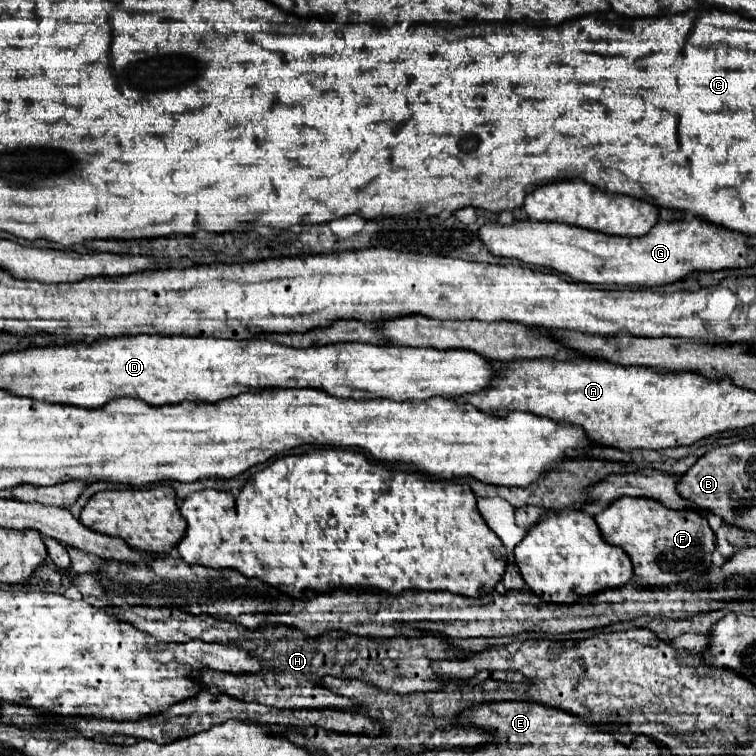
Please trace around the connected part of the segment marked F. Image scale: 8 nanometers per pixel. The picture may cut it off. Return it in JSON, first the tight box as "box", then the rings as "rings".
{"box":[594,497,714,587],"rings":[[[620,497],[594,519],[602,537],[628,553],[634,565],[634,581],[640,587],[686,583],[712,565],[714,531],[706,517],[694,509],[668,509],[648,497]]]}

